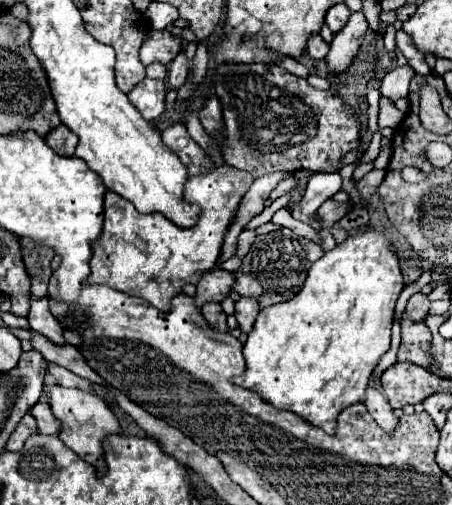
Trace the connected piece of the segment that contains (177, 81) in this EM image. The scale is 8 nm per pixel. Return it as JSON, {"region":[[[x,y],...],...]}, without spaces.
{"region":[[[180,53],[168,67],[168,89],[180,89],[186,83],[188,77],[188,61],[184,59],[184,53]]]}

